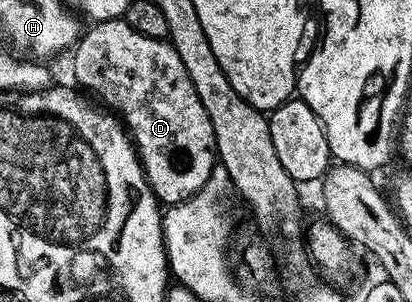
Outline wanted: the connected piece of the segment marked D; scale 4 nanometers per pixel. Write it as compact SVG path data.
M122 18L95 22L89 28L72 50L77 85L99 94L120 116L159 203L175 206L200 192L216 163L214 133L212 120L204 112L192 80L188 80L188 72L184 72L180 56L169 41L140 36Z

